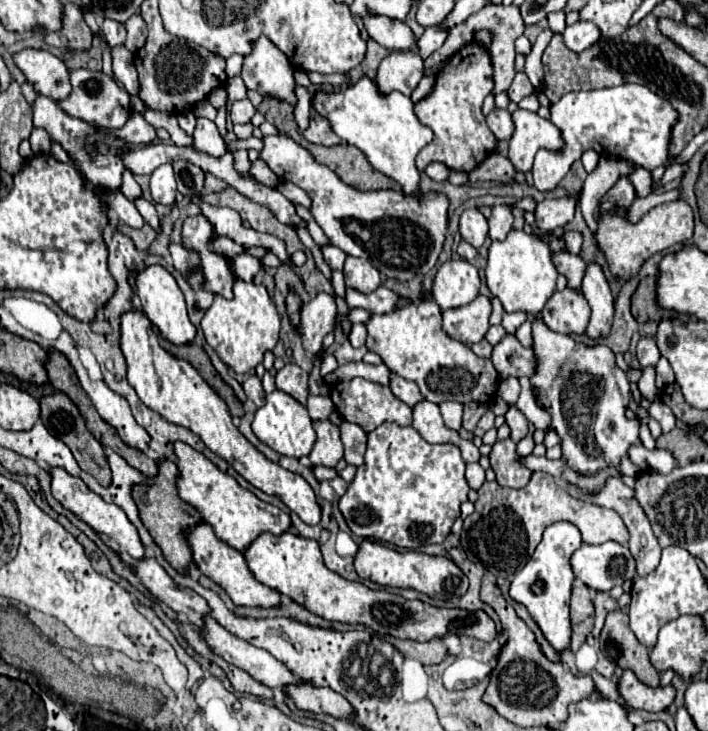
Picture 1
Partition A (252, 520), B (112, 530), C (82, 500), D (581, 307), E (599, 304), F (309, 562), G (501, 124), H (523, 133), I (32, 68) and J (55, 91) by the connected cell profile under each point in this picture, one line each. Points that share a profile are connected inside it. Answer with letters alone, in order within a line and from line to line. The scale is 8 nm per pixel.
A
B C
D
E
F
G
H
I J

